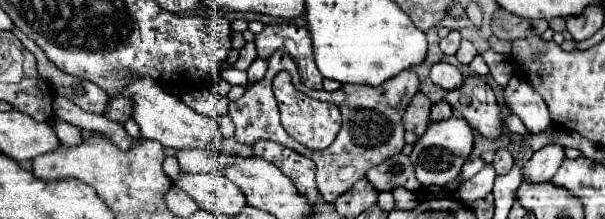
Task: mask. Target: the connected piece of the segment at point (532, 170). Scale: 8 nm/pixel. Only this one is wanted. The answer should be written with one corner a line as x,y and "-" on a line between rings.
549,144
535,152
523,168
523,178
531,182
547,182
559,170
565,160
565,148
559,144

